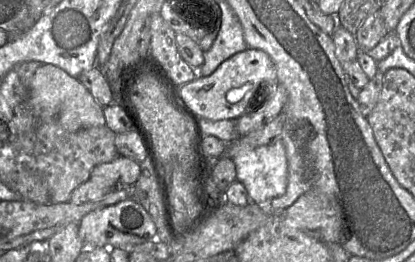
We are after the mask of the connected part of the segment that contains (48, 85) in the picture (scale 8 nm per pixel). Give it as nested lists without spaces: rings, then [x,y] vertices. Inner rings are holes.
[[[42,64],[35,71],[29,87],[29,99],[33,108],[54,112],[59,124],[68,132],[76,132],[88,127],[105,126],[104,107],[94,99],[77,78],[57,66]]]

